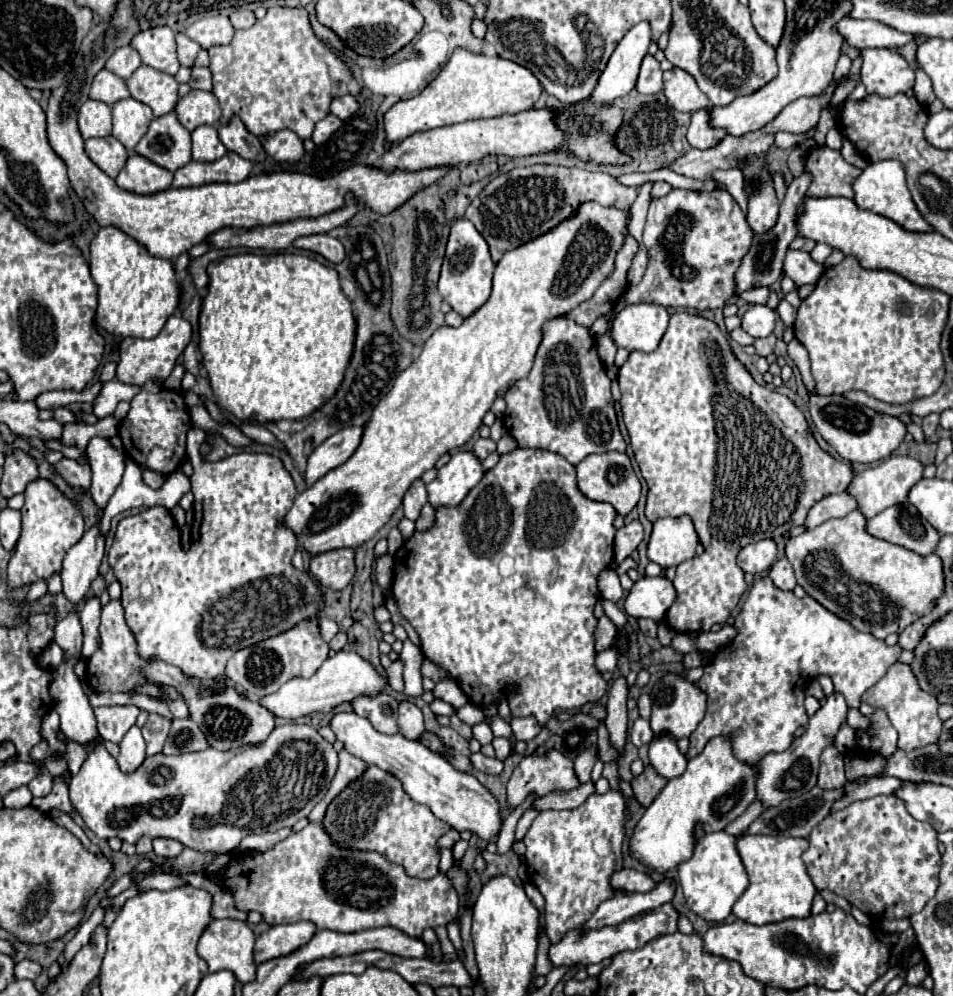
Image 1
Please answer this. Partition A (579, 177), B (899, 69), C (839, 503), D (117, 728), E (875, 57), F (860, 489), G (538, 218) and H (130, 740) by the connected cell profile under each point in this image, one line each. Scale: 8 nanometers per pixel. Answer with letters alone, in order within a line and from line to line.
A G
B E
C
D
F
H

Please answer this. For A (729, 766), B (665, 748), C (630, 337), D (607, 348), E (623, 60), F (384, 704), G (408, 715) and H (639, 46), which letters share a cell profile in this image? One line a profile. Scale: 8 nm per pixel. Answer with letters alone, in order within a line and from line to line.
A
B
C
D
E H
F
G

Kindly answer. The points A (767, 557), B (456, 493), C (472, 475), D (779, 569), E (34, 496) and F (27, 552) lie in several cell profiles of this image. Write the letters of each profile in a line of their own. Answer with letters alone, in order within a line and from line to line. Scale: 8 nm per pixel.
A
B C
D
E F

